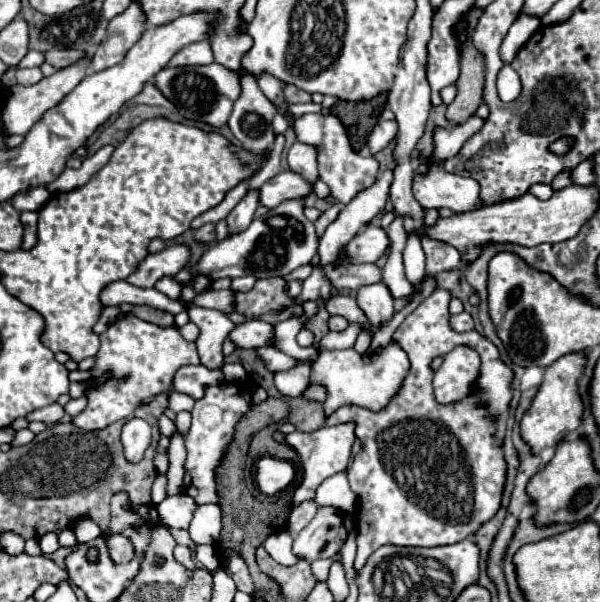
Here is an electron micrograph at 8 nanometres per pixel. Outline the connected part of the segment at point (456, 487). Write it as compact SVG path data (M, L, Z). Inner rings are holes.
M437 288L429 298L423 300L395 330L393 340L407 352L411 360L411 370L403 382L403 388L393 398L393 402L381 412L369 412L359 406L341 406L327 418L327 426L335 426L341 422L357 424L357 438L361 440L361 450L355 456L355 462L347 470L351 490L357 494L357 556L353 562L355 576L359 576L359 568L367 564L371 552L381 546L443 546L465 540L473 532L479 530L487 520L495 516L501 506L501 494L505 488L507 466L503 460L503 450L495 440L497 418L507 410L513 388L513 370L501 362L499 348L481 336L476 330L457 334L449 328L449 306L451 292ZM467 344L481 356L481 374L477 380L477 390L473 398L467 398L459 404L443 406L435 402L429 370L429 362L435 356L445 356L453 346Z

